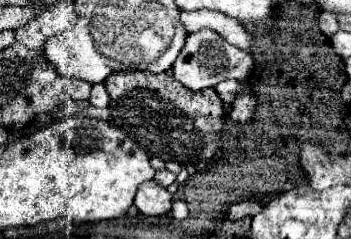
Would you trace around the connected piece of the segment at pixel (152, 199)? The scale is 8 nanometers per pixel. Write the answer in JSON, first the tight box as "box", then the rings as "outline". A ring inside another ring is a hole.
{"box":[133,180,173,216],"outline":[[[149,180],[139,186],[133,204],[143,216],[163,216],[171,210],[171,202],[173,196],[167,192],[167,188],[157,186],[155,180]]]}

